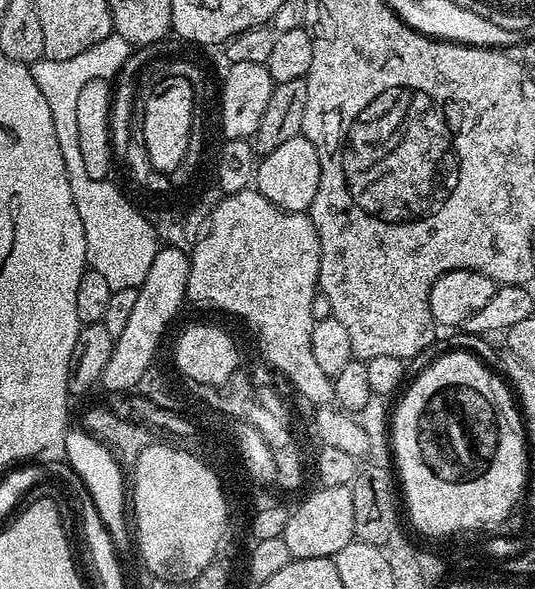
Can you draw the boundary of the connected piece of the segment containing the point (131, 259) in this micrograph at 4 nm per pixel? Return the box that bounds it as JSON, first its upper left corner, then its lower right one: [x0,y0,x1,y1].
[31,34,159,292]

